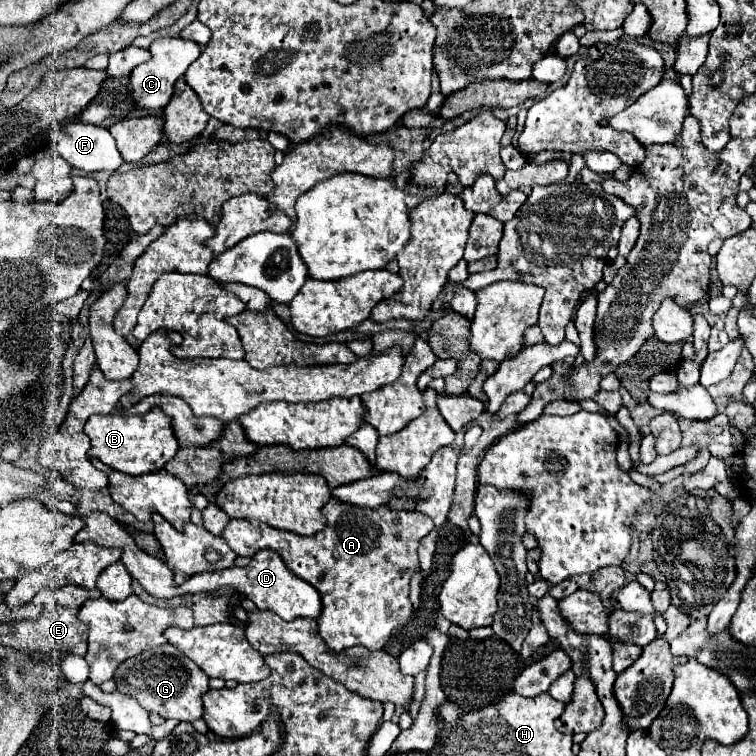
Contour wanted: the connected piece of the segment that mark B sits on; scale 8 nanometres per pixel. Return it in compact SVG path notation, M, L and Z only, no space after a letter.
M153 407L149 413L137 417L123 417L119 413L91 415L85 425L85 433L91 437L91 449L87 457L97 457L111 469L127 475L159 471L179 451L179 441L173 433L173 419L167 417L159 407Z

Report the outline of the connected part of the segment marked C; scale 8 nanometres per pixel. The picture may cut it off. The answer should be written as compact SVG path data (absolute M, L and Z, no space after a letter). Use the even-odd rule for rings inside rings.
M165 37L165 39L153 41L149 51L151 51L151 59L131 71L131 79L129 79L131 99L143 109L163 109L173 95L173 83L179 77L183 77L187 67L201 55L201 47L189 39Z

